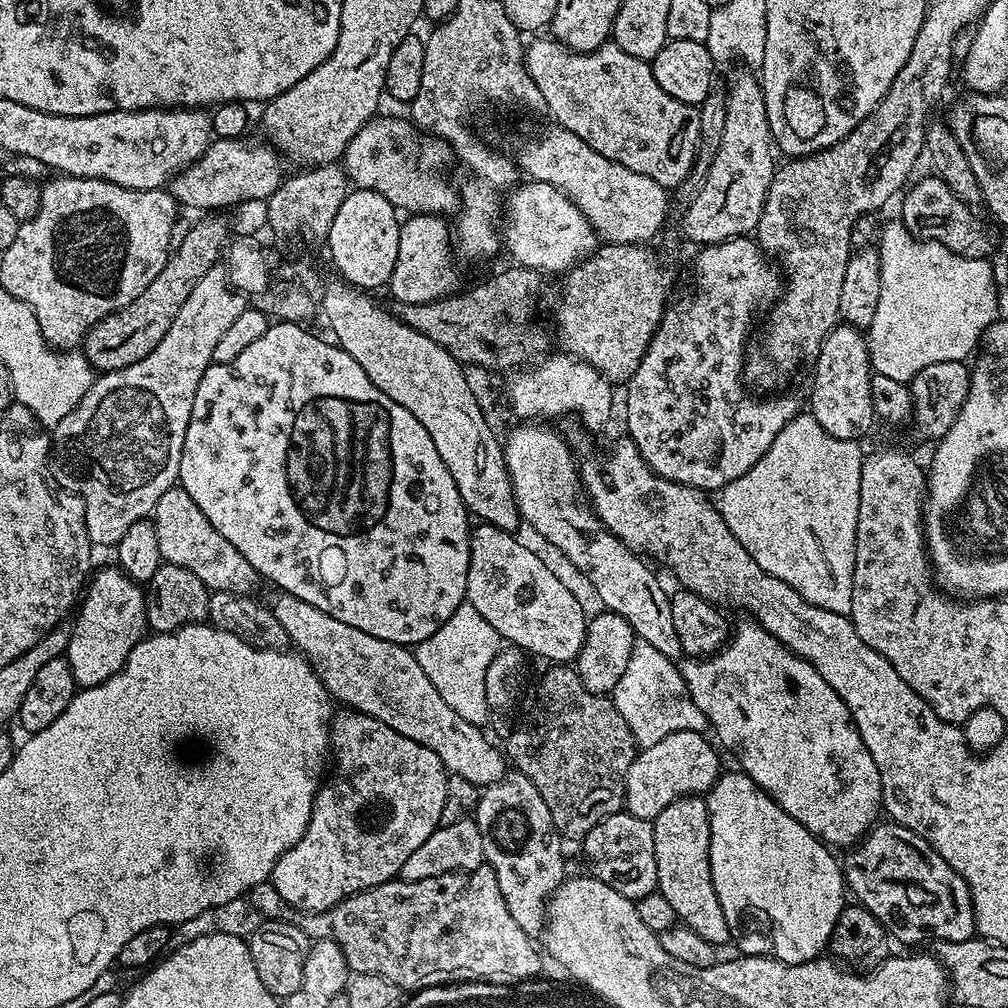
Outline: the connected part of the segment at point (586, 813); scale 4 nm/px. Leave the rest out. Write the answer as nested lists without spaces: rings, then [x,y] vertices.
[[[548,666],[540,685],[536,688],[536,709],[529,714],[508,736],[506,756],[517,773],[530,782],[542,794],[542,802],[550,809],[550,818],[560,831],[565,841],[583,841],[584,836],[598,822],[605,820],[610,814],[624,808],[624,787],[626,774],[634,762],[638,745],[630,726],[626,726],[626,718],[618,714],[616,705],[607,695],[591,692],[582,686],[582,678],[578,678],[575,667]]]

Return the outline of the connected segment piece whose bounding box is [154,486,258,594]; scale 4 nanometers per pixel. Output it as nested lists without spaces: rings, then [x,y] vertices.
[[[174,486],[162,494],[156,503],[154,513],[154,523],[158,534],[158,550],[161,561],[182,566],[190,570],[190,574],[198,574],[202,582],[212,592],[242,592],[251,593],[252,587],[258,583],[258,577],[254,566],[242,558],[214,526],[210,526],[210,518],[198,510],[198,502],[186,494],[186,490],[179,486]]]

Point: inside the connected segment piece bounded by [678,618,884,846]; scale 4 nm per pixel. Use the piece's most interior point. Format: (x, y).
(795, 739)

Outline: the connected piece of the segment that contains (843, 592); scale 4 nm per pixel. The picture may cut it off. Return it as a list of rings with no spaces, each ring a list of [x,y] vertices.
[[[798,414],[786,426],[782,426],[778,436],[774,438],[774,442],[770,442],[770,450],[766,450],[766,454],[762,454],[762,458],[758,458],[758,462],[754,462],[754,466],[750,466],[750,470],[746,470],[746,474],[742,474],[740,478],[730,482],[718,492],[718,496],[720,496],[718,507],[726,526],[730,526],[734,538],[738,538],[738,542],[742,542],[742,546],[746,546],[750,558],[754,558],[754,562],[758,562],[758,566],[762,566],[762,570],[766,570],[766,574],[774,574],[774,578],[778,578],[782,582],[786,582],[786,586],[798,590],[798,594],[802,594],[802,598],[806,598],[806,602],[810,602],[822,610],[830,610],[834,614],[843,616],[848,616],[850,613],[850,598],[854,582],[858,494],[860,493],[860,475],[865,458],[865,453],[860,452],[860,447],[861,445],[855,440],[839,440],[826,434],[826,430],[822,430],[822,426],[818,426],[818,422],[811,414]]]

